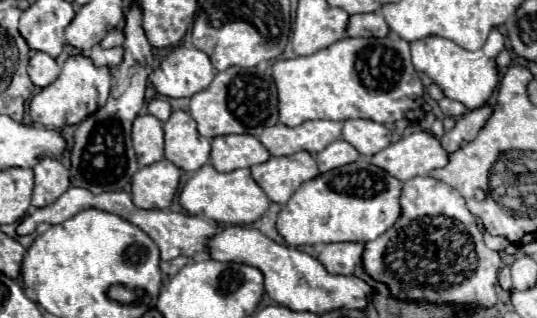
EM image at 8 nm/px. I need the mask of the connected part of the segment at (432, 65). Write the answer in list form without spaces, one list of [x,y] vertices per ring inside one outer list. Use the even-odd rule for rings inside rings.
[[[496,28],[490,32],[486,44],[476,52],[468,52],[458,44],[454,44],[452,40],[446,40],[440,36],[428,36],[424,40],[416,40],[410,44],[410,48],[412,48],[414,68],[418,72],[428,74],[432,82],[442,88],[444,96],[462,102],[468,110],[484,106],[498,84],[496,56],[504,48],[504,36]]]

